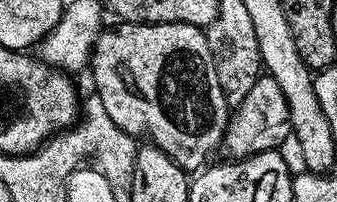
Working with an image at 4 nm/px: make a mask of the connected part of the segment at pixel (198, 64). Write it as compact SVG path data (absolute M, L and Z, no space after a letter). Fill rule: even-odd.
M120 22L119 27L108 26L100 31L95 48L91 50L91 62L89 72L95 78L94 94L101 97L105 105L105 113L113 117L113 125L117 125L126 135L140 137L139 135L148 135L150 142L157 146L169 156L179 167L188 173L195 173L208 162L207 159L222 144L223 134L227 128L229 118L229 108L227 98L221 89L221 81L217 81L217 69L213 69L213 57L209 53L209 41L207 40L204 28L185 25L184 23L124 23Z

